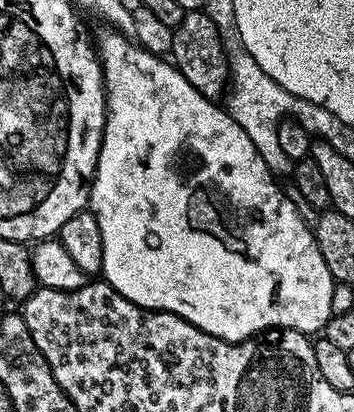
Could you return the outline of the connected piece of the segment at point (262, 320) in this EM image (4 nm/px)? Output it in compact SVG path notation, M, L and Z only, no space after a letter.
M107 32L101 35L100 45L98 41L98 56L104 70L104 138L90 186L90 208L98 219L99 230L102 231L103 280L135 305L141 305L144 309L176 313L183 321L189 321L194 327L220 337L223 341L245 341L265 329L293 329L309 335L319 334L324 324L334 315L330 307L334 282L326 267L326 259L322 259L320 254L315 232L296 210L297 202L292 202L280 190L280 181L263 162L258 147L254 147L254 143L244 135L235 120L230 119L227 112L220 113L219 104L199 96L175 65L163 56L146 52L135 40L119 32Z

